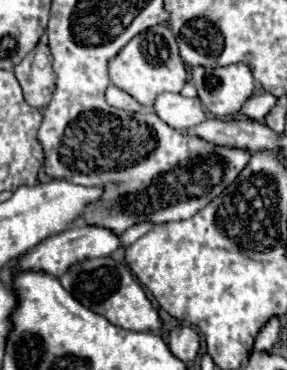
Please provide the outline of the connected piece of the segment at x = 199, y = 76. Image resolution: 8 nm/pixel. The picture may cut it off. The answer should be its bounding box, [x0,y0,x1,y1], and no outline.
[192,63,254,117]

